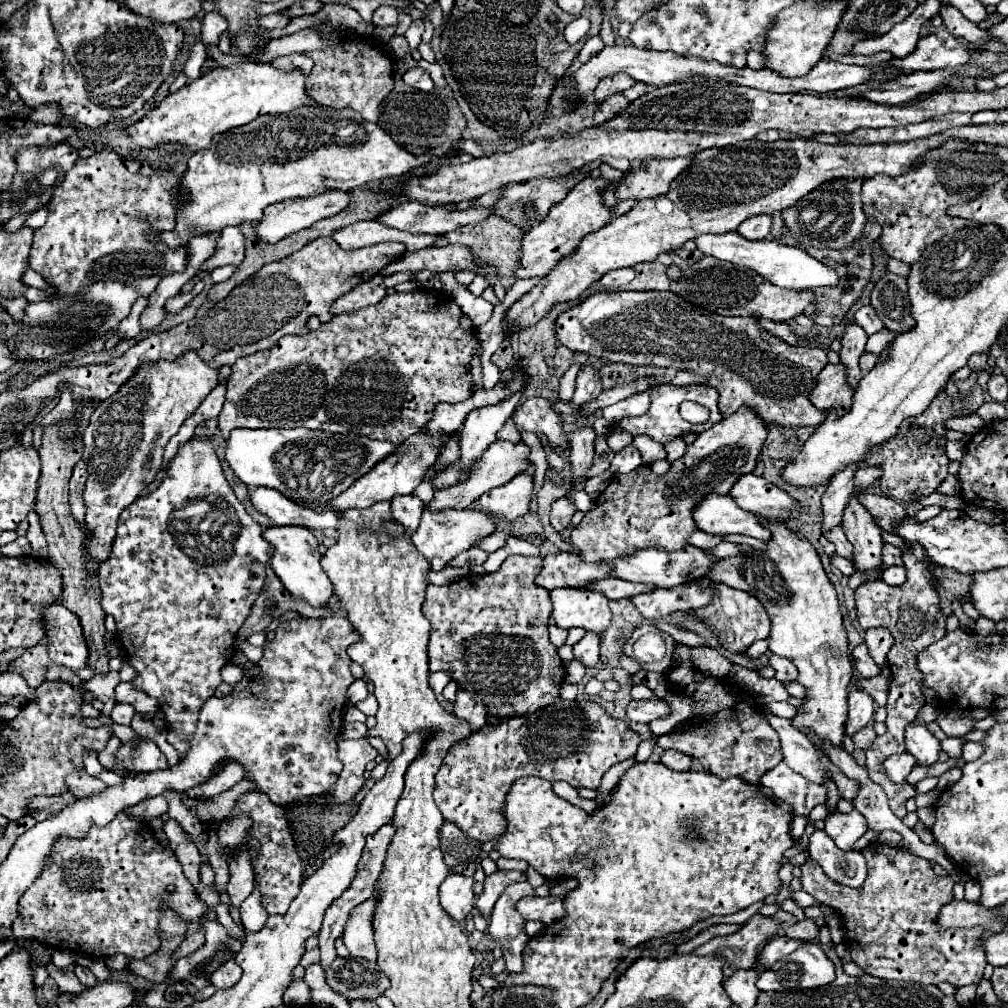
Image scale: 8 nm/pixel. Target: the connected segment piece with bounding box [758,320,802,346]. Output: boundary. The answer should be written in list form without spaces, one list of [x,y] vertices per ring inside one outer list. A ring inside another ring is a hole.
[[[758,320],[758,324],[760,324],[760,328],[762,328],[762,330],[766,330],[766,332],[768,332],[768,334],[772,334],[772,336],[778,336],[778,338],[780,338],[780,340],[784,340],[786,344],[794,344],[794,346],[802,344],[802,342],[800,342],[800,336],[798,336],[798,334],[794,334],[786,322]]]

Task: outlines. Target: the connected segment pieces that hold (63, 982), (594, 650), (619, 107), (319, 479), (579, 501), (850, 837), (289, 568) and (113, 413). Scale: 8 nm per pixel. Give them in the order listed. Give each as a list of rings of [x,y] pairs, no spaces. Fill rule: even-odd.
[[[52,962],[46,966],[46,970],[48,970],[48,974],[56,980],[56,984],[58,984],[58,988],[60,988],[60,992],[84,992],[82,990],[82,986],[78,984],[78,978],[74,978],[74,972],[72,970],[58,970]]]
[[[586,632],[586,636],[574,646],[574,658],[580,660],[586,668],[594,668],[600,660],[598,644],[600,644],[600,636],[592,634],[592,632]]]
[[[618,94],[618,96],[610,96],[610,100],[604,100],[602,104],[598,104],[598,112],[594,116],[596,120],[596,126],[608,122],[612,116],[620,114],[624,108],[628,108],[628,100],[624,98],[624,94]]]
[[[234,428],[226,440],[226,462],[234,476],[246,486],[266,486],[278,490],[288,500],[322,510],[332,498],[344,492],[374,464],[394,452],[390,442],[370,438],[352,438],[348,434],[314,432],[306,428],[292,430],[250,430]]]
[[[570,490],[568,498],[572,498],[576,502],[576,508],[582,512],[588,512],[594,506],[594,500],[584,490]]]
[[[856,808],[852,812],[848,812],[848,814],[832,812],[826,818],[826,834],[842,850],[850,850],[850,846],[858,838],[862,838],[866,830],[868,830],[868,822],[866,822],[866,818]]]
[[[272,526],[264,532],[264,538],[276,548],[270,564],[286,590],[296,598],[304,598],[314,608],[326,606],[328,600],[334,596],[334,588],[320,566],[322,556],[318,552],[316,536],[304,526]]]
[[[186,352],[176,362],[162,360],[156,366],[146,364],[146,368],[134,374],[134,380],[126,382],[120,392],[98,404],[92,412],[88,428],[82,434],[82,460],[88,466],[84,488],[88,536],[84,540],[84,552],[90,576],[98,574],[98,566],[110,556],[122,508],[130,506],[154,482],[162,468],[162,454],[168,440],[212,392],[218,384],[216,376],[218,372],[202,362],[196,352]]]

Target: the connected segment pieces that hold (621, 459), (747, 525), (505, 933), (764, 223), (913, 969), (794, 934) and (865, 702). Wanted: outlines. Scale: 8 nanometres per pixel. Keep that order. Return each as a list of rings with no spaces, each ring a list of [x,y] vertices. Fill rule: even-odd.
[[[634,444],[622,448],[614,460],[612,460],[612,466],[610,466],[610,472],[612,474],[618,474],[618,472],[634,472],[640,468],[640,452]]]
[[[708,494],[692,512],[696,528],[706,534],[744,534],[758,540],[770,540],[770,530],[758,524],[758,516],[734,504],[730,496]]]
[[[528,882],[508,886],[490,916],[488,934],[502,948],[508,974],[522,972],[522,950],[528,942],[528,936],[524,932],[524,920],[518,914],[516,904],[526,896],[536,896],[534,888]]]
[[[756,216],[754,220],[746,220],[746,224],[740,224],[736,232],[746,240],[762,240],[764,236],[770,234],[770,226],[772,216]]]
[[[868,844],[862,848],[862,854],[868,862],[868,878],[860,888],[848,888],[832,882],[824,870],[812,858],[800,866],[802,870],[802,888],[812,894],[820,904],[826,904],[842,914],[844,926],[844,944],[850,950],[852,962],[856,962],[866,974],[882,978],[882,980],[900,980],[900,982],[920,982],[920,984],[940,984],[950,982],[952,986],[978,984],[982,980],[986,968],[986,956],[978,944],[984,930],[982,928],[956,928],[956,930],[940,930],[934,924],[934,916],[938,916],[940,908],[954,900],[952,876],[936,876],[928,866],[928,860],[912,854],[908,848],[894,848],[886,844]]]
[[[802,920],[802,922],[796,922],[794,926],[788,926],[784,930],[784,936],[792,938],[792,940],[800,940],[800,942],[810,942],[810,940],[818,938],[818,928],[816,928],[814,920]]]
[[[850,686],[848,692],[848,718],[846,718],[846,734],[852,736],[862,730],[874,716],[874,700],[864,692]]]

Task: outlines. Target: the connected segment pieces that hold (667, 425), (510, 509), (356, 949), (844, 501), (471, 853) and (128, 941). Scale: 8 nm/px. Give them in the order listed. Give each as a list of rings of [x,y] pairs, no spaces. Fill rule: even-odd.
[[[666,384],[662,388],[652,388],[650,390],[650,396],[652,396],[652,404],[650,404],[650,410],[646,412],[646,416],[640,416],[640,418],[626,418],[626,420],[620,420],[618,422],[618,428],[630,432],[632,436],[638,436],[638,434],[646,434],[650,436],[652,440],[660,442],[660,444],[668,444],[670,440],[682,436],[684,432],[694,432],[694,434],[700,434],[704,430],[708,430],[710,426],[714,426],[716,422],[722,420],[722,414],[718,410],[718,392],[712,388],[712,386],[674,386],[674,384]],[[684,401],[697,402],[710,410],[710,420],[704,422],[704,424],[690,424],[686,422],[680,412],[678,412],[678,406]]]
[[[522,474],[510,480],[504,486],[498,486],[490,490],[488,494],[480,496],[478,508],[496,516],[510,520],[516,520],[518,516],[528,514],[530,510],[530,500],[534,492],[534,476],[532,474]]]
[[[370,896],[362,904],[358,904],[344,926],[342,940],[352,956],[360,956],[364,960],[376,962],[376,946],[372,936],[372,918],[374,918],[374,904],[376,898]]]
[[[850,464],[842,468],[842,472],[836,472],[830,484],[826,486],[826,492],[822,496],[822,528],[834,528],[834,524],[842,522],[844,508],[850,502],[850,496],[854,494],[854,474],[858,466]]]
[[[446,820],[440,828],[440,848],[444,852],[444,862],[454,868],[478,860],[482,842],[466,836],[466,832],[462,832],[456,824]]]
[[[122,812],[118,820],[112,820],[106,828],[92,828],[90,836],[82,840],[58,840],[58,848],[50,854],[46,872],[42,872],[42,876],[38,876],[38,880],[24,892],[12,930],[16,938],[32,938],[58,950],[72,950],[94,958],[106,958],[112,954],[146,958],[160,944],[160,900],[168,900],[186,922],[198,920],[208,908],[194,894],[194,888],[182,874],[182,866],[176,856],[154,840],[150,826],[146,822],[132,820],[126,812]],[[168,884],[176,884],[176,892],[166,892]]]

